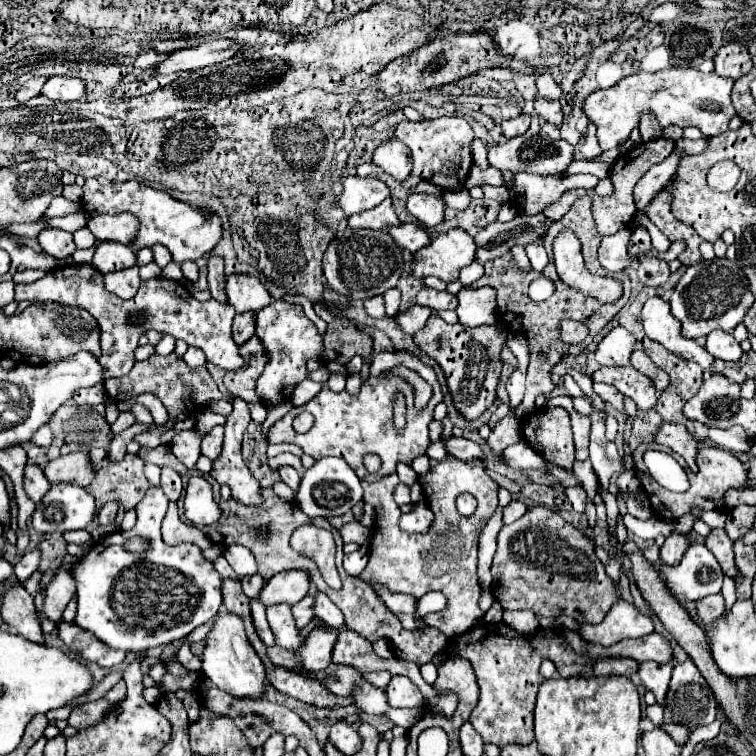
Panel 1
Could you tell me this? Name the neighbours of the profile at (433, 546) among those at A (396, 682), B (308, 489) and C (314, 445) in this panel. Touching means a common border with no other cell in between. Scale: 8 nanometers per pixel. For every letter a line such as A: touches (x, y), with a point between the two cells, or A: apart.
A: apart
B: touches (362, 489)
C: touches (378, 480)

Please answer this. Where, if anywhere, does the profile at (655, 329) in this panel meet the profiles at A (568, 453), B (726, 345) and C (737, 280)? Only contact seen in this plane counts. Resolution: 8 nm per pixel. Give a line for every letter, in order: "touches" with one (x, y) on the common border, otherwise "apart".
A: apart
B: touches (708, 352)
C: touches (679, 322)

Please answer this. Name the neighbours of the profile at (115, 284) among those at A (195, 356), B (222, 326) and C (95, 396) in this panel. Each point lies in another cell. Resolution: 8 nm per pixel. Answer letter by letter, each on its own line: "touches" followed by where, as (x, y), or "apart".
A: apart
B: touches (115, 293)
C: apart

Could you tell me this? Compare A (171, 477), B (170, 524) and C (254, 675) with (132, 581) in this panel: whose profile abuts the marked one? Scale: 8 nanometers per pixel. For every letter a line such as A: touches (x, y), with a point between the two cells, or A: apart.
A: touches (164, 493)
B: touches (179, 543)
C: touches (216, 615)

